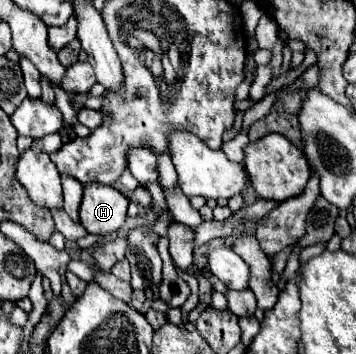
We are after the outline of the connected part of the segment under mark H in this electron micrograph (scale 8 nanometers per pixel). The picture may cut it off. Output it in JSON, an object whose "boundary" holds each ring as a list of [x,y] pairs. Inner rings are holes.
{"boundary":[[[88,184],[80,206],[80,224],[98,236],[110,236],[120,230],[126,220],[128,198],[112,186]]]}

